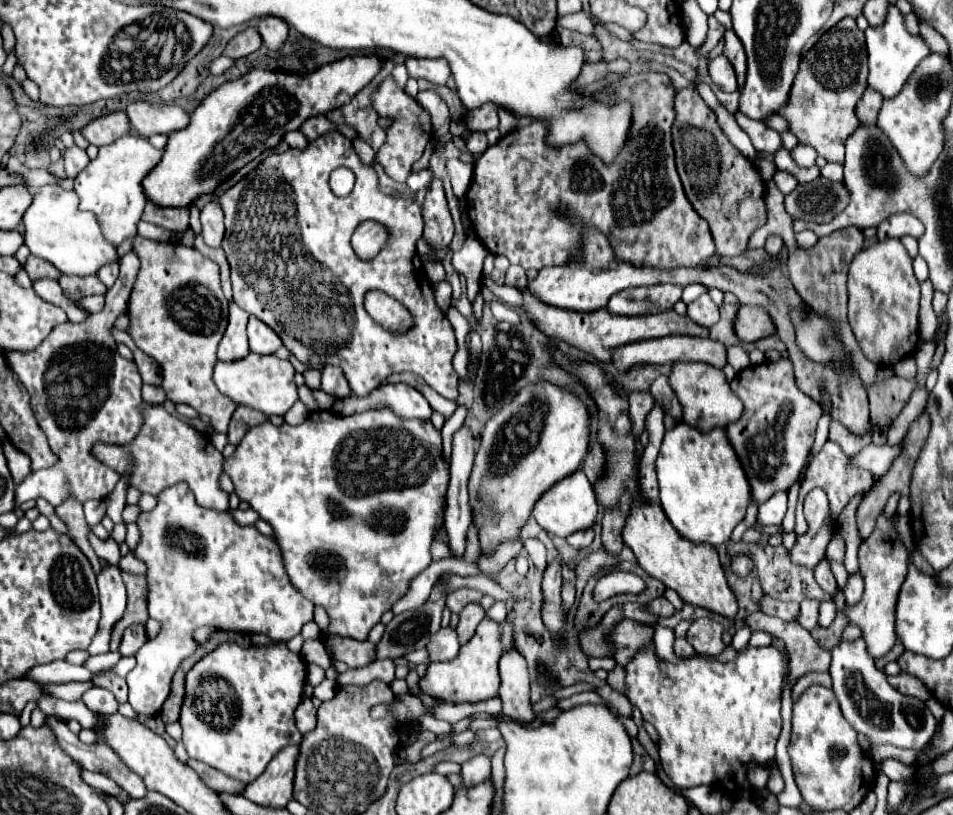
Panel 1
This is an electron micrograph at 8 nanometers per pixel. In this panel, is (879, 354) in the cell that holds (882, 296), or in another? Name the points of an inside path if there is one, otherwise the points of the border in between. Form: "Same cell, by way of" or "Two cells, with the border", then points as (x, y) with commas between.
Same cell, by way of (889, 321)

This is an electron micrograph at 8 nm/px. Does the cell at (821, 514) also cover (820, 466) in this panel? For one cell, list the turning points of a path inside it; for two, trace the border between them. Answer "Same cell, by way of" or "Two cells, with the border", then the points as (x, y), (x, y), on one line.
Two cells, with the border (798, 536), (806, 533), (808, 529), (803, 505), (804, 498), (813, 489), (819, 488), (825, 491), (829, 498), (833, 515)

